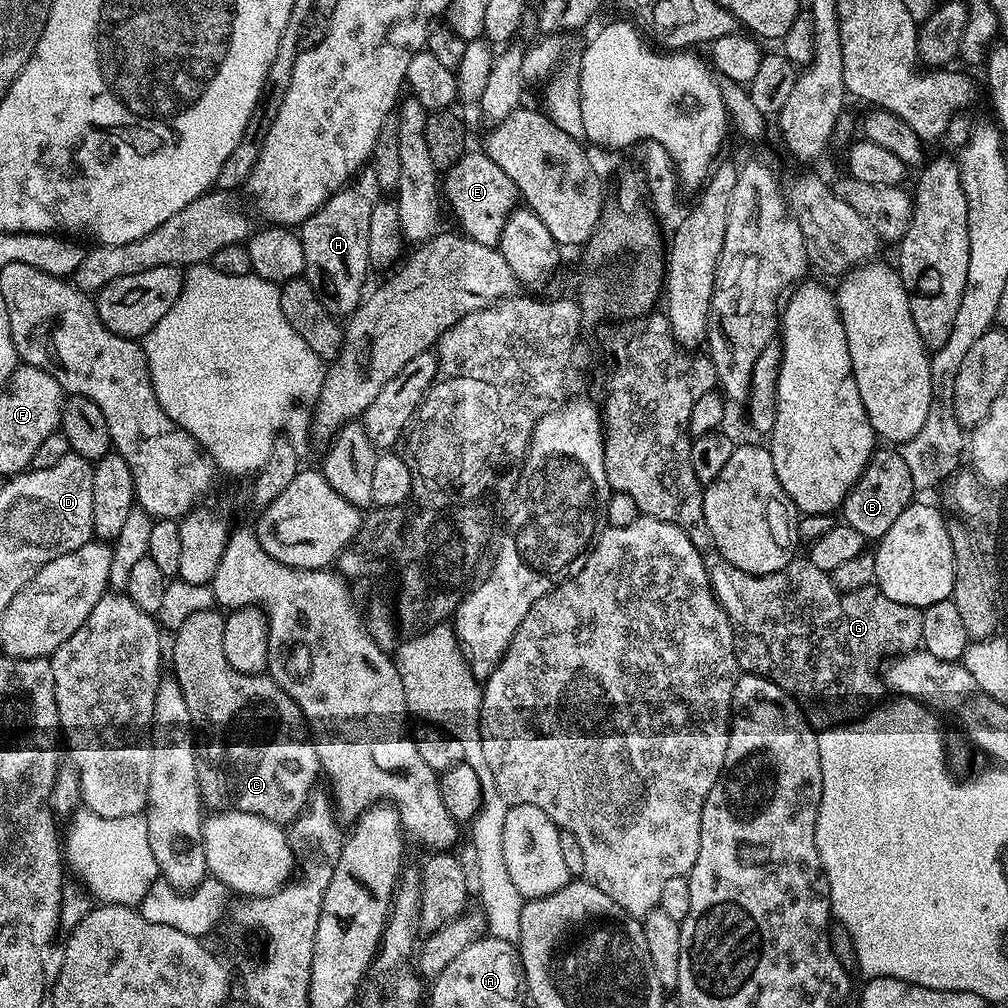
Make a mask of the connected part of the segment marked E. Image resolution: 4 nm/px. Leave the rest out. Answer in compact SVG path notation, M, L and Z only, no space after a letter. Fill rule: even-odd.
M465 150L458 162L446 169L442 176L442 196L452 207L452 216L460 223L458 226L463 235L491 248L499 245L504 217L518 200L514 182L510 182L506 170L502 170L502 166L498 166L498 162L494 162L494 158L487 156L483 150Z

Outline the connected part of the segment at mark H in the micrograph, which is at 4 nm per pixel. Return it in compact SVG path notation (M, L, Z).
M365 166L299 225L298 235L306 254L304 276L325 307L337 317L351 316L365 295L364 283L368 280L370 269L370 214L381 199L377 175L372 167Z

